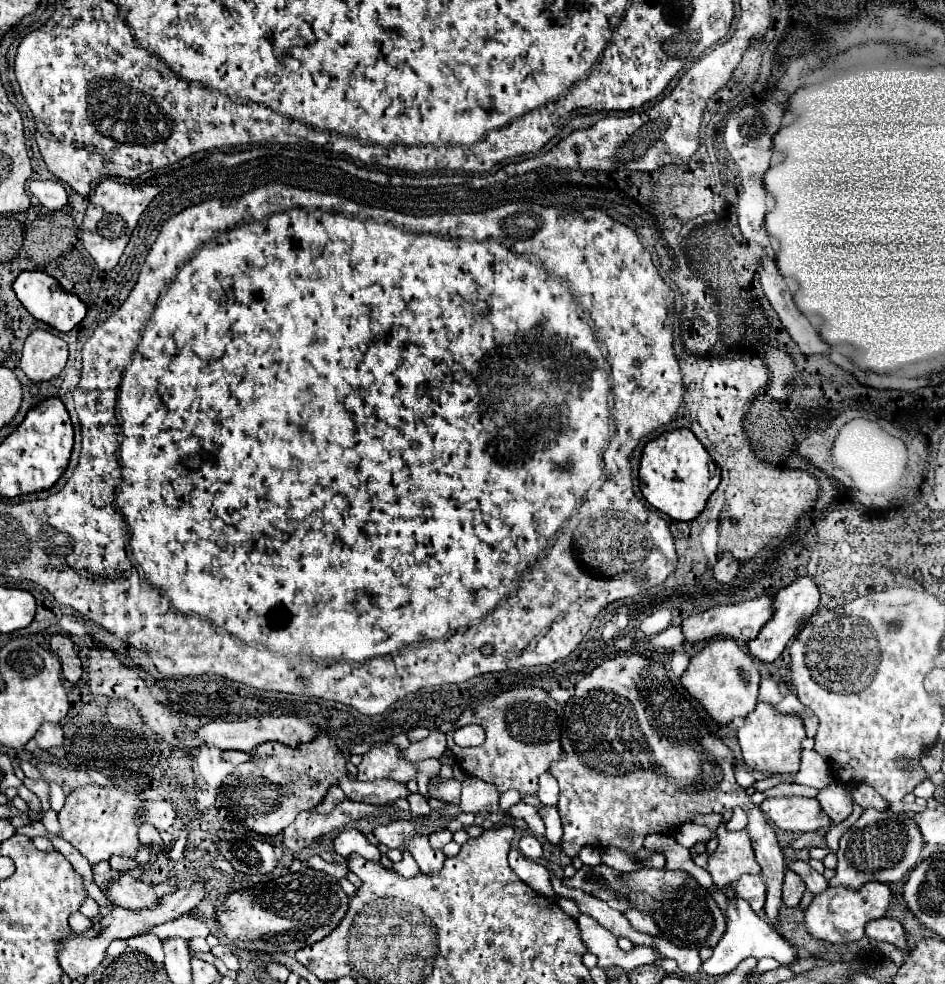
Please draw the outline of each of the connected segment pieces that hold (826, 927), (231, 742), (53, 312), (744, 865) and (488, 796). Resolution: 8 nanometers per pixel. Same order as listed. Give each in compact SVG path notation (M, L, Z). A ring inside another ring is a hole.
M877 881L865 883L865 887L857 891L849 887L829 887L827 891L813 897L811 905L805 911L805 927L817 939L829 943L851 943L865 935L865 925L869 921L885 917L889 901L891 901L889 885Z
M289 715L289 717L261 717L261 719L251 717L251 719L245 719L245 721L213 721L213 723L203 725L201 729L197 729L193 735L185 733L185 735L179 735L179 737L187 747L211 743L219 749L237 749L237 751L251 753L257 745L267 743L267 741L279 741L287 747L299 747L301 743L309 743L317 735L319 735L319 729L315 725L311 725L307 719Z
M21 271L15 281L15 295L35 319L51 325L57 331L71 331L77 323L83 321L87 311L85 303L77 295L63 291L59 281L43 271Z
M725 827L717 829L719 845L713 855L709 855L707 871L711 873L717 887L733 885L743 873L761 873L757 865L751 839L741 831L727 831Z
M467 777L463 781L459 807L465 813L477 813L477 825L481 825L483 819L489 819L491 823L499 823L503 819L499 811L499 797L501 793L493 783Z

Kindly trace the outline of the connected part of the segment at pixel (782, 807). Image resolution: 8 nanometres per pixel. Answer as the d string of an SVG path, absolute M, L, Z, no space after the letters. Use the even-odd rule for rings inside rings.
M769 797L761 803L761 809L783 831L805 833L831 825L815 797Z

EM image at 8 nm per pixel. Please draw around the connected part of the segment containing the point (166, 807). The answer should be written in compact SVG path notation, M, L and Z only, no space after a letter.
M149 801L147 805L147 811L149 811L149 823L153 823L159 831L167 831L175 819L177 819L177 809L175 809L175 803L173 801Z

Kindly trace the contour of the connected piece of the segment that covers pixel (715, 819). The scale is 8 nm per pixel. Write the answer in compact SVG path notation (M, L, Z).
M696 813L692 817L691 822L709 827L709 830L712 832L713 836L715 836L716 828L722 822L722 815L717 814L703 815Z

